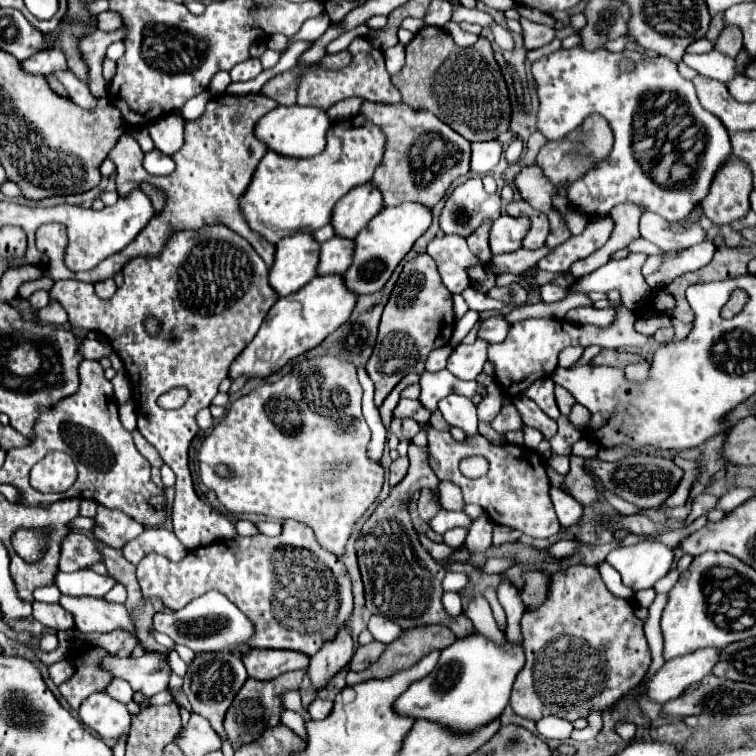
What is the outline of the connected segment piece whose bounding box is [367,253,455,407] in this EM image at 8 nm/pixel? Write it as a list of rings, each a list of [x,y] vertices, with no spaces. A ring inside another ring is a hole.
[[[423,253],[409,259],[397,279],[397,285],[385,305],[377,345],[367,361],[367,373],[375,383],[375,405],[379,407],[391,389],[407,373],[423,373],[429,351],[445,347],[451,341],[455,325],[453,299],[449,289],[443,287],[433,259]]]

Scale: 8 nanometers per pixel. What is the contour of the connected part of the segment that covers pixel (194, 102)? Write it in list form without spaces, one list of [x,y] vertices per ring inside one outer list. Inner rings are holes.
[[[203,91],[203,93],[199,93],[197,97],[189,99],[189,101],[183,105],[183,109],[181,109],[183,119],[189,121],[189,119],[197,119],[197,117],[201,117],[209,99],[211,99],[211,93],[209,93],[209,91]]]

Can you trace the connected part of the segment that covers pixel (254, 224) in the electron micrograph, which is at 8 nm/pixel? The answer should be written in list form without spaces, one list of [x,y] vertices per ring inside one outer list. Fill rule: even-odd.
[[[355,115],[355,117],[333,123],[329,127],[329,131],[327,131],[327,147],[325,147],[325,151],[311,157],[311,159],[289,159],[289,157],[281,157],[281,155],[277,155],[273,151],[267,151],[265,157],[261,159],[261,163],[257,165],[247,191],[239,199],[239,207],[243,211],[243,217],[245,217],[247,225],[255,233],[259,233],[269,243],[275,243],[275,245],[285,235],[301,233],[301,231],[303,233],[317,231],[319,227],[329,223],[333,205],[345,193],[349,193],[357,185],[365,185],[371,179],[375,167],[381,161],[383,145],[385,145],[385,135],[381,133],[381,129],[375,127],[373,123],[369,123],[365,117]]]

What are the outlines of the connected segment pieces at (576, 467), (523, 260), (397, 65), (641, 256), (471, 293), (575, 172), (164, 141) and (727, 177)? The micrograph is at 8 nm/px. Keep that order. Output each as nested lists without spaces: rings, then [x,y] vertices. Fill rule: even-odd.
[[[571,455],[571,469],[567,475],[559,475],[551,467],[547,467],[547,471],[549,471],[553,487],[566,490],[581,505],[593,505],[599,495],[595,491],[593,479],[583,471],[583,461],[585,461],[583,457]]]
[[[541,247],[541,249],[535,249],[535,251],[517,249],[517,251],[511,251],[511,253],[505,253],[505,255],[495,255],[489,261],[489,269],[493,273],[523,273],[525,269],[537,265],[537,261],[547,253],[549,253],[549,249]]]
[[[397,43],[395,47],[389,47],[385,51],[385,63],[387,63],[387,71],[389,75],[399,75],[401,67],[405,65],[405,47],[401,43]]]
[[[631,253],[625,259],[611,259],[597,271],[579,277],[567,293],[591,293],[591,291],[611,291],[617,289],[621,291],[621,303],[629,309],[639,309],[641,303],[647,299],[651,293],[651,287],[645,283],[641,269],[643,263],[647,261],[645,253]]]
[[[467,287],[461,295],[463,295],[463,299],[467,301],[469,309],[475,309],[475,311],[479,311],[479,313],[489,311],[489,309],[493,309],[493,311],[501,311],[501,309],[505,307],[503,301],[487,299],[487,295],[483,295],[481,291],[477,291],[477,289],[473,289],[473,287]]]
[[[591,115],[589,119],[585,119],[585,123],[579,129],[569,133],[569,137],[565,137],[561,141],[547,141],[545,147],[539,151],[539,155],[537,155],[533,165],[541,167],[543,175],[553,185],[571,183],[573,179],[579,179],[597,161],[605,159],[609,155],[611,147],[613,147],[613,131],[611,131],[607,119],[601,117],[601,115]]]
[[[165,115],[149,123],[149,135],[155,141],[155,147],[167,155],[173,155],[183,145],[183,119],[177,115]]]
[[[731,155],[723,163],[721,171],[717,171],[717,175],[713,177],[713,183],[709,185],[709,195],[705,195],[701,207],[713,223],[731,223],[749,211],[751,191],[753,187],[749,167],[745,167],[741,159]],[[743,179],[747,179],[747,183],[735,183]]]

